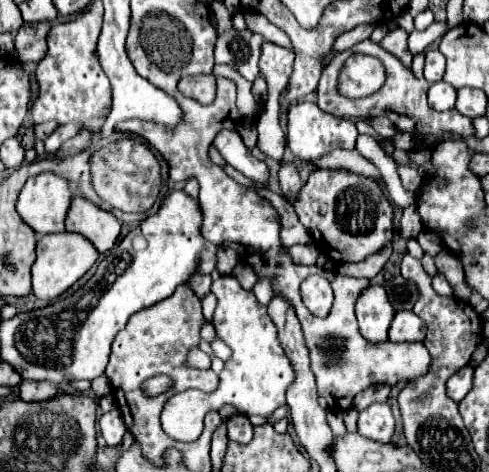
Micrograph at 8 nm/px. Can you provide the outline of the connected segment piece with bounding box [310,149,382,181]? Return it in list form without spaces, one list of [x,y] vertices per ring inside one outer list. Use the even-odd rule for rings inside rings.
[[[334,149],[328,155],[322,155],[318,159],[310,161],[314,167],[318,169],[326,169],[326,167],[344,167],[348,171],[354,173],[362,173],[366,177],[372,177],[376,181],[382,181],[380,169],[374,163],[368,163],[366,157],[362,157],[356,149]]]

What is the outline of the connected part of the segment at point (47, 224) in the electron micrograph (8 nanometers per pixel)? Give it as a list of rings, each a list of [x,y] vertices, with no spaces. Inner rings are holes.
[[[40,173],[30,177],[16,201],[16,211],[38,235],[64,231],[66,211],[72,193],[68,181],[54,173]]]

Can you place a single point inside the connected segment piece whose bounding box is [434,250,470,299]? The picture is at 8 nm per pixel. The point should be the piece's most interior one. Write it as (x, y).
(448, 264)

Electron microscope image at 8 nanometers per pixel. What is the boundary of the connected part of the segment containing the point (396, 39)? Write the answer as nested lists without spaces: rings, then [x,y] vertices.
[[[394,29],[394,31],[390,31],[390,33],[380,41],[380,45],[382,45],[384,49],[388,49],[392,55],[396,55],[396,57],[404,63],[404,67],[410,67],[412,55],[410,55],[410,51],[408,51],[408,47],[406,47],[406,39],[408,39],[408,33],[406,33],[404,29]]]

